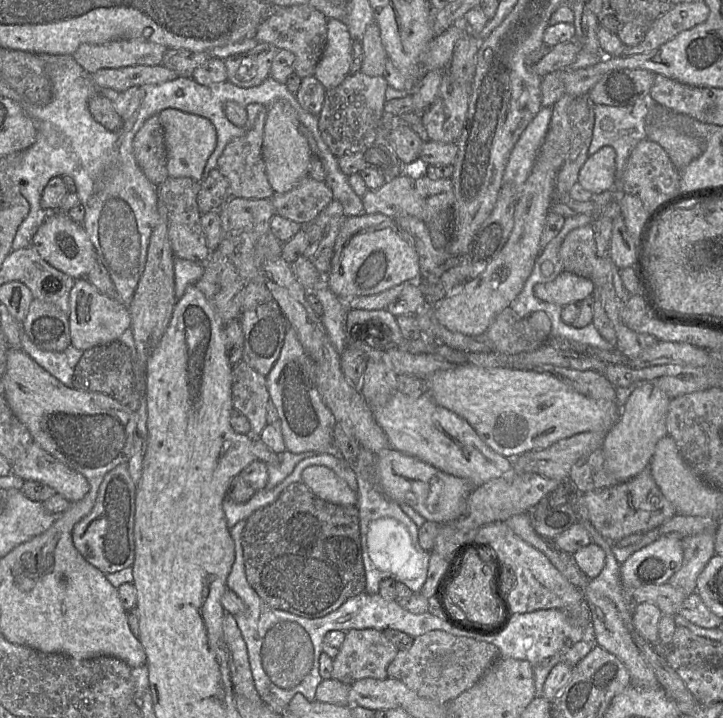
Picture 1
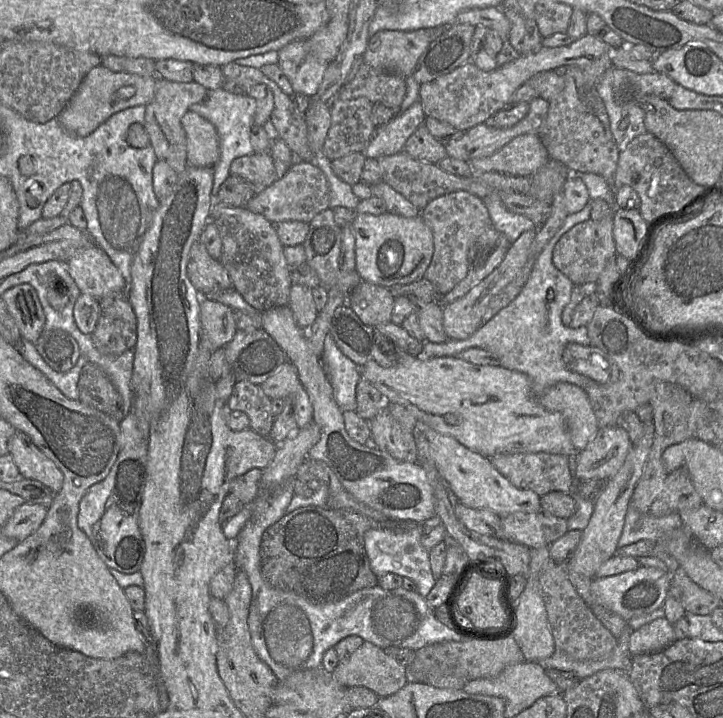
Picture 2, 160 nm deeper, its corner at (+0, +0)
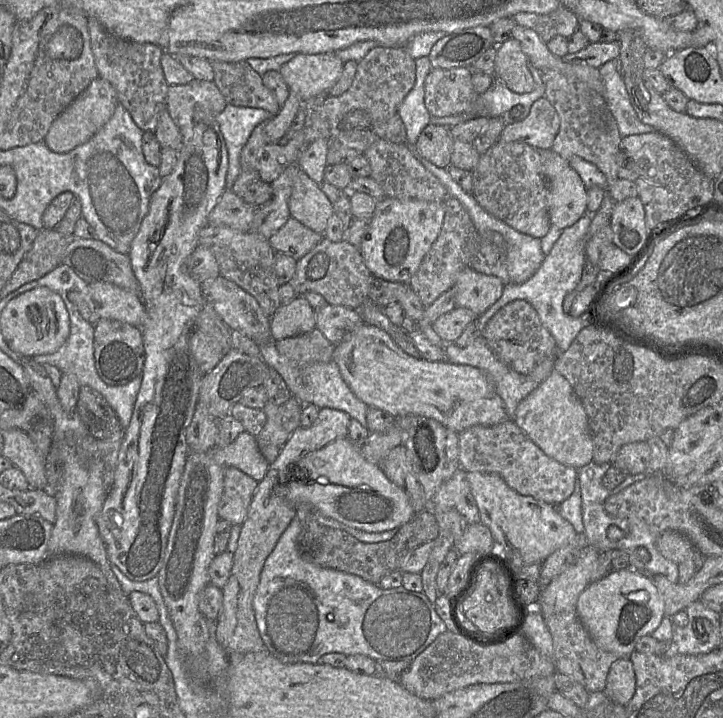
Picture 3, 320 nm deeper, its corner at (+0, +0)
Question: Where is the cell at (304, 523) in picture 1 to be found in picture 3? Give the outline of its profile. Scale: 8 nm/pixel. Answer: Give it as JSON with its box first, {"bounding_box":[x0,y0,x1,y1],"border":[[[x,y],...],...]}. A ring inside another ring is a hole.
{"bounding_box":[299,509,440,584],"border":[[[426,509],[398,528],[395,536],[387,541],[362,542],[343,530],[327,528],[322,535],[314,535],[304,530],[299,537],[299,547],[303,556],[315,564],[354,574],[370,583],[379,584],[385,575],[399,570],[417,547],[434,541],[439,534],[440,528],[434,512]]]}

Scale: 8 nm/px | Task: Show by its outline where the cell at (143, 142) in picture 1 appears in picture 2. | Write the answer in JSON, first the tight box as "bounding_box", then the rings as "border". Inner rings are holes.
{"bounding_box":[144,79,208,174],"border":[[[159,79],[154,98],[146,105],[144,128],[157,160],[165,161],[177,174],[187,167],[187,139],[181,118],[191,105],[202,102],[208,90],[199,83]]]}

